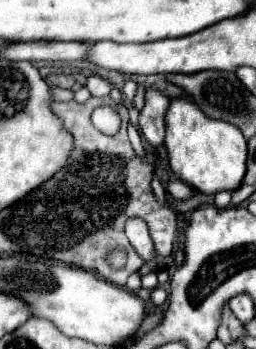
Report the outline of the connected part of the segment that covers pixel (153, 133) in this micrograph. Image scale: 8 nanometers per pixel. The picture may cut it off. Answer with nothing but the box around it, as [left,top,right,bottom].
[140,90,170,150]

